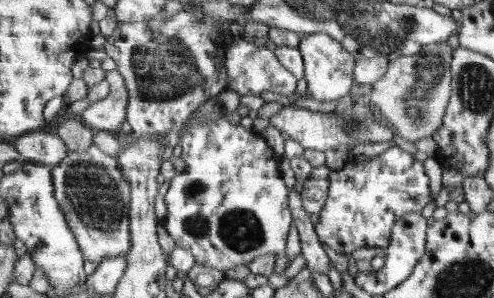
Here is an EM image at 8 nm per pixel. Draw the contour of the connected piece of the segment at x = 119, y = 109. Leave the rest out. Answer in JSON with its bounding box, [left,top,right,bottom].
[79,68,129,136]

